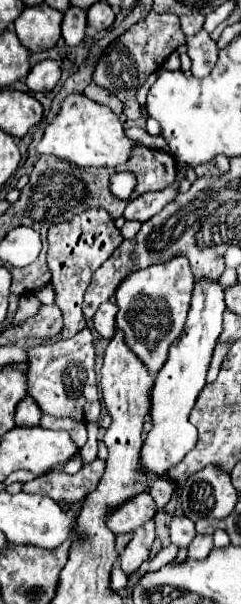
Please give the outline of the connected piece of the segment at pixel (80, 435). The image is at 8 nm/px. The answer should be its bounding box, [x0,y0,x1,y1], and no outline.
[40,414,86,448]

